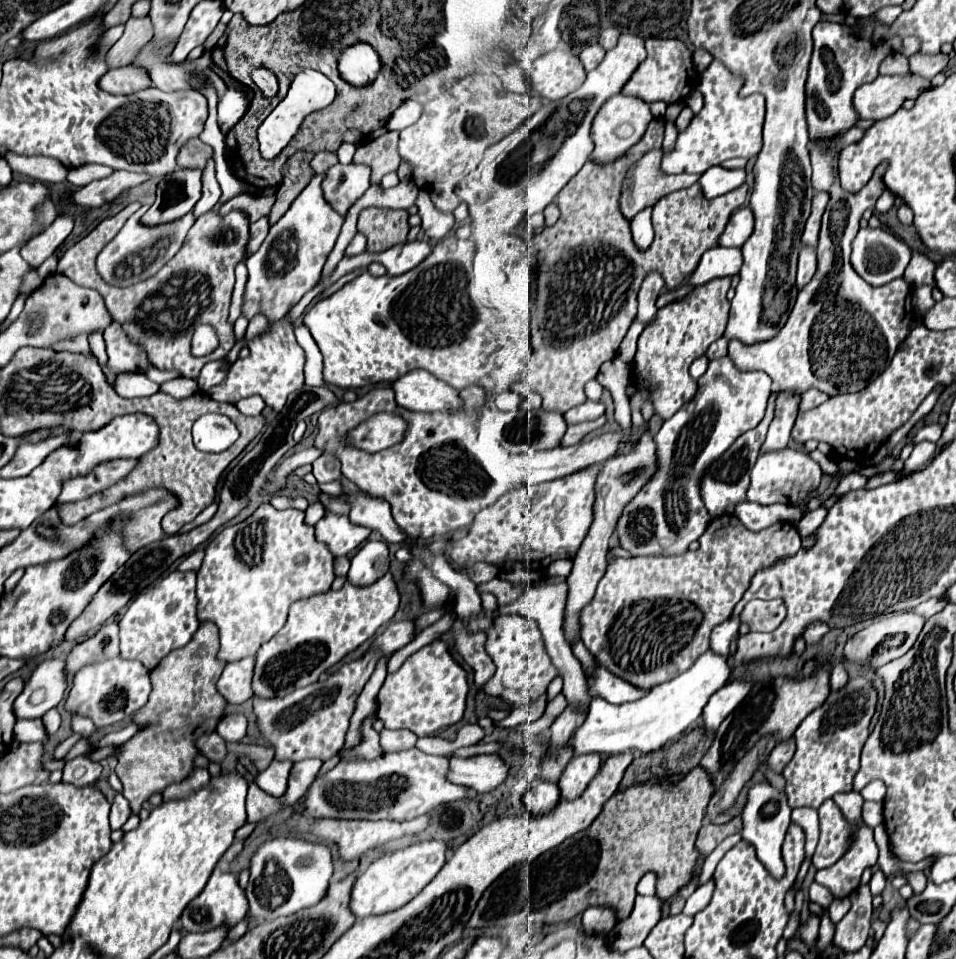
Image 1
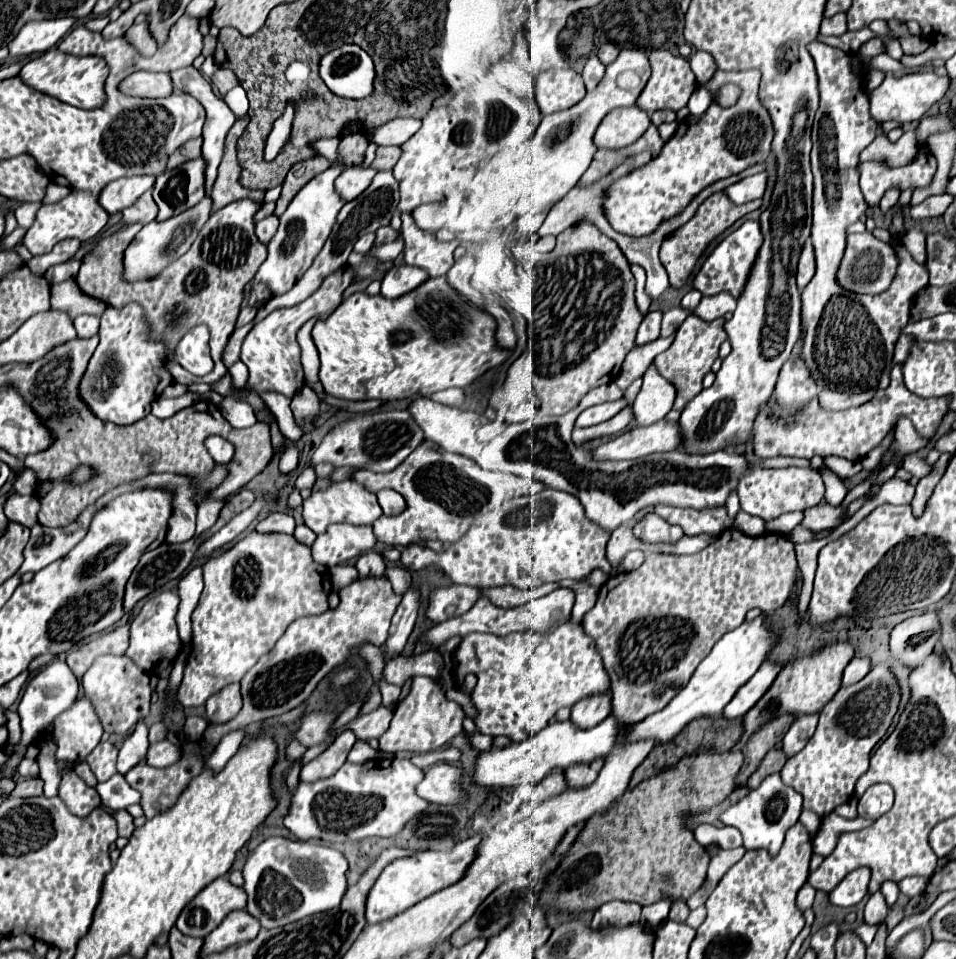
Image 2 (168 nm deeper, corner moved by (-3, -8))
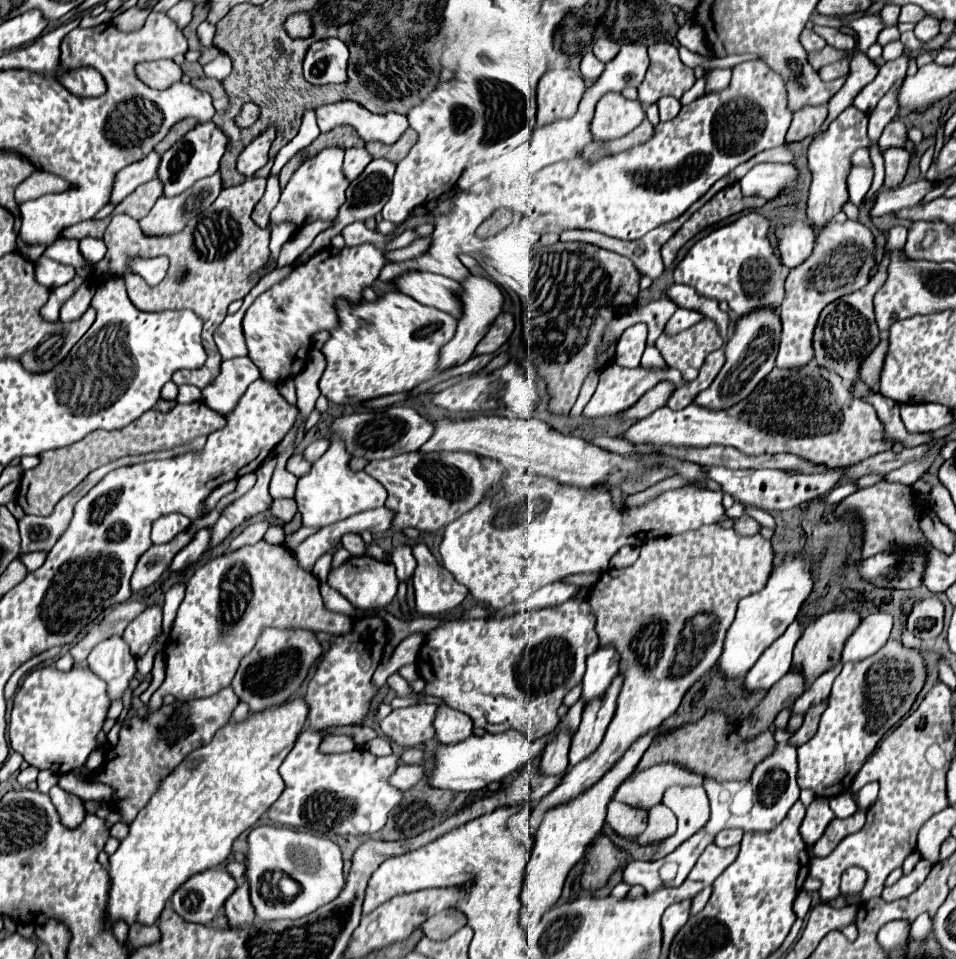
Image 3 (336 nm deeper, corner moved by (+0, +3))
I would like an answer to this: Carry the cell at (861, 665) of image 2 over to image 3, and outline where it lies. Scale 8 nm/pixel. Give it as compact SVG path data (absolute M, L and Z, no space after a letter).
M886 612L870 614L862 620L856 632L848 638L842 650L842 664L860 662L872 654L876 654L888 640L892 630L892 616Z

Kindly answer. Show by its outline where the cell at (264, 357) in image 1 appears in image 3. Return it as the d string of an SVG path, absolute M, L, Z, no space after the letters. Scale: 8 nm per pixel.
M374 244L346 246L340 252L322 250L306 264L296 266L288 278L258 296L244 316L244 338L248 358L260 368L260 376L272 384L298 376L306 366L312 334L338 326L334 300L340 296L350 302L362 300L362 288L378 278L384 264L384 254Z

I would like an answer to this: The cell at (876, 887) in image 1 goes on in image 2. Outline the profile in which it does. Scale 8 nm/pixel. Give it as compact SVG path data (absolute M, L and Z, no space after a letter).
M875 893L869 897L867 907L865 907L865 923L873 925L873 923L881 923L887 915L887 905L881 893Z

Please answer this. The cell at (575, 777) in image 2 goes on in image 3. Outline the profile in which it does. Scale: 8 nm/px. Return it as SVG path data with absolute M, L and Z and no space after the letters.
M616 676L614 682L610 684L608 692L586 704L584 714L582 714L582 724L578 732L572 736L572 746L570 746L570 766L576 766L584 758L588 758L602 742L604 732L614 716L616 710L616 696L622 686L622 676Z

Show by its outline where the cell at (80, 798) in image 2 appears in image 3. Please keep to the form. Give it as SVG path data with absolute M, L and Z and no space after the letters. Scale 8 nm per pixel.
M56 784L56 786L52 786L52 790L50 790L50 798L52 798L52 804L56 806L56 810L58 810L64 826L76 828L76 826L84 820L86 808L84 808L84 802L82 802L78 796L62 790L62 788Z

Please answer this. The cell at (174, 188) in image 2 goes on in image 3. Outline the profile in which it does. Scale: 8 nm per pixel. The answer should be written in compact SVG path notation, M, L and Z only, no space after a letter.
M206 122L206 124L198 124L182 140L178 140L168 152L164 152L158 168L158 178L164 184L164 196L178 196L190 186L194 186L200 178L206 178L218 172L218 164L226 150L226 142L228 140L220 132L220 128L214 122Z

